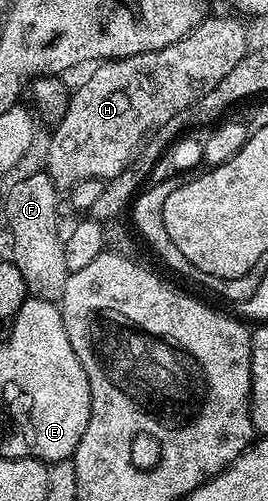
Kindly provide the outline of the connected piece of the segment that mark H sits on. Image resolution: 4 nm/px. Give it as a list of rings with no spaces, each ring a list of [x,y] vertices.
[[[204,17],[199,25],[194,26],[187,35],[160,50],[145,52],[128,58],[104,60],[94,67],[95,70],[76,90],[70,91],[67,113],[58,122],[58,129],[75,130],[75,138],[67,138],[63,143],[55,142],[51,146],[51,155],[47,158],[46,173],[51,175],[56,187],[70,188],[76,182],[101,178],[114,180],[137,156],[143,143],[152,136],[165,120],[172,119],[172,114],[181,106],[191,102],[196,94],[209,88],[217,88],[225,76],[248,54],[247,30],[243,27],[244,19]]]

